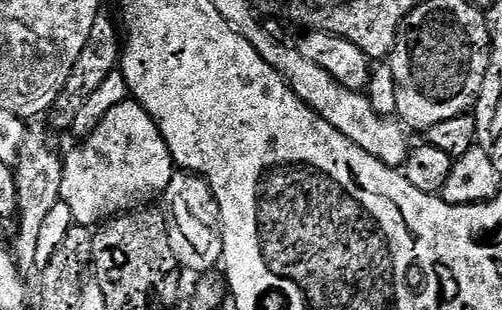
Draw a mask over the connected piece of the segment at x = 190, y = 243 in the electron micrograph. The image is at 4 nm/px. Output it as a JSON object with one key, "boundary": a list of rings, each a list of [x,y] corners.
{"boundary":[[[177,170],[161,193],[159,211],[167,226],[168,242],[178,265],[205,274],[222,261],[221,211],[209,183],[196,173]]]}

